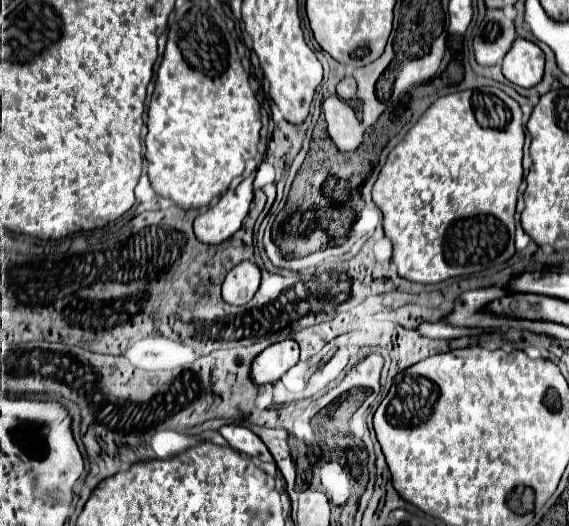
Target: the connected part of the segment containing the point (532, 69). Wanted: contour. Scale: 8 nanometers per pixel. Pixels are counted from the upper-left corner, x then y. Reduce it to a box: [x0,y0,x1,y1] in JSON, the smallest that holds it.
[502,37,544,87]

